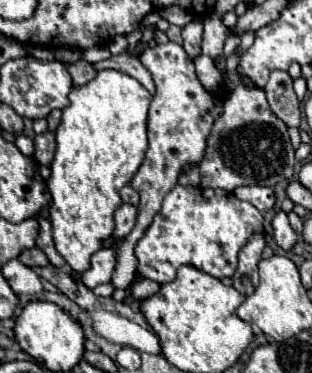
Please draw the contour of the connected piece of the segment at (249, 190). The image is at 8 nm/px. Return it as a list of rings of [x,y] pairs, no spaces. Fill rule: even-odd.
[[[239,186],[239,188],[233,190],[233,194],[239,200],[251,202],[261,212],[269,212],[275,206],[275,192],[273,192],[273,188],[265,188],[265,186]]]

